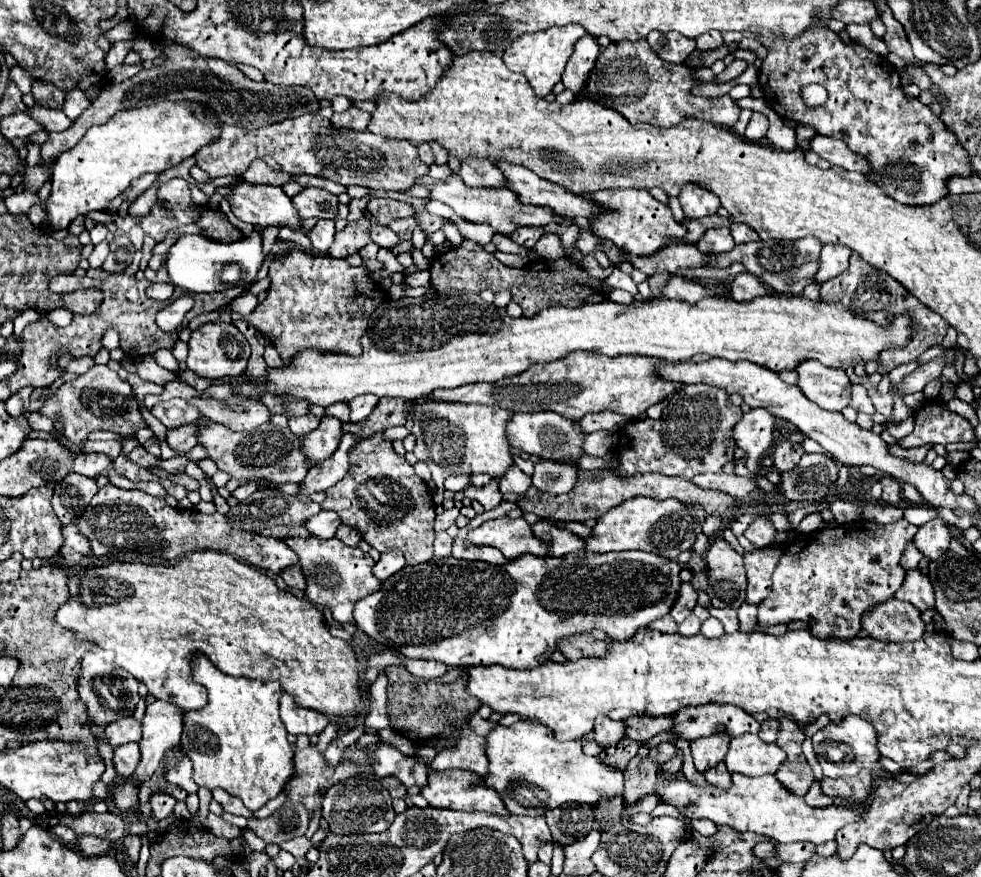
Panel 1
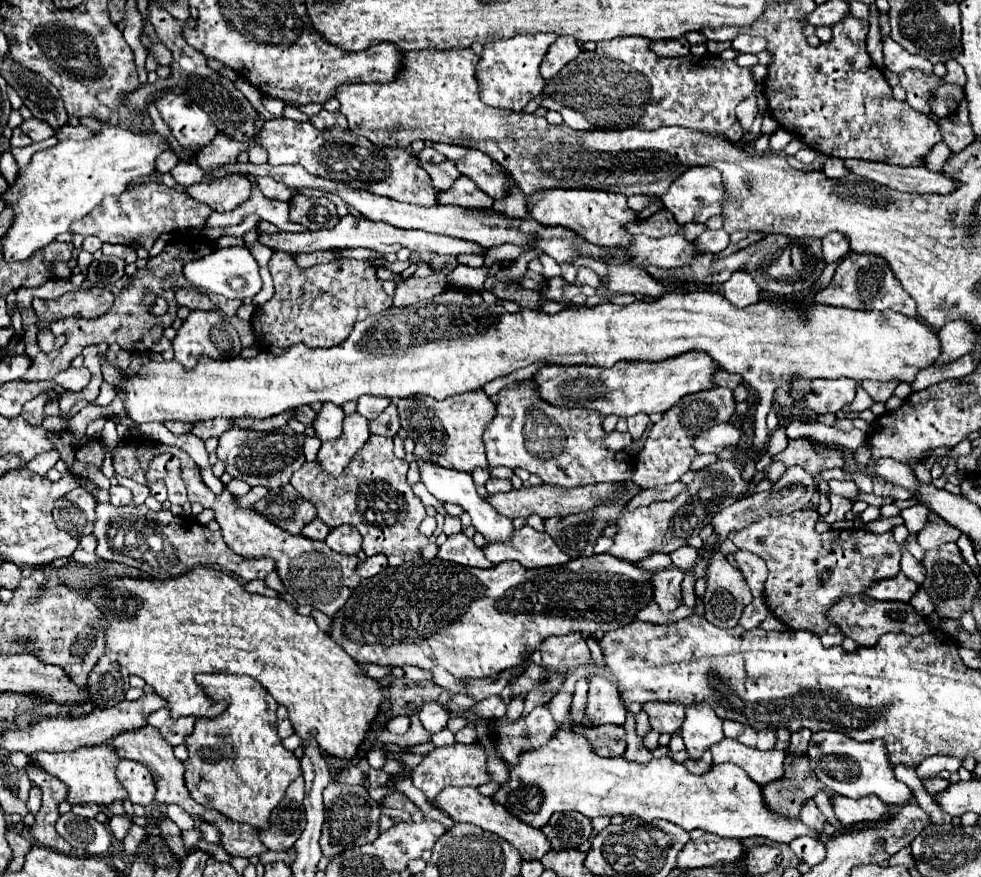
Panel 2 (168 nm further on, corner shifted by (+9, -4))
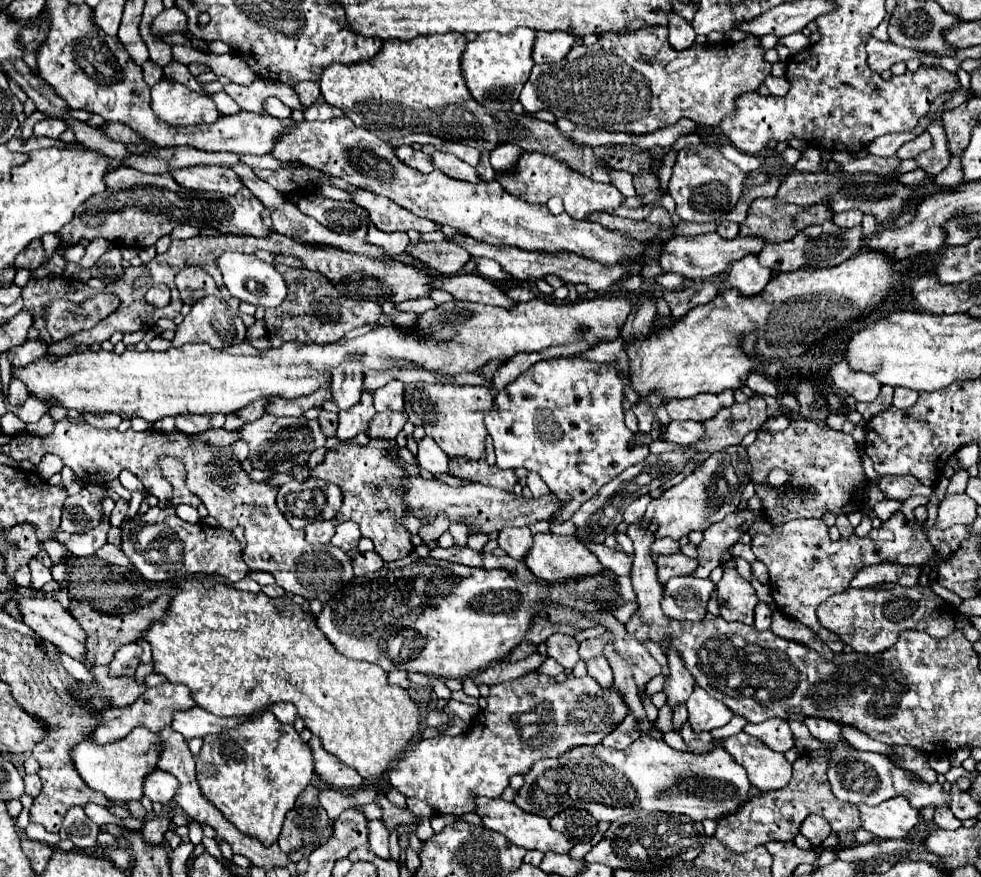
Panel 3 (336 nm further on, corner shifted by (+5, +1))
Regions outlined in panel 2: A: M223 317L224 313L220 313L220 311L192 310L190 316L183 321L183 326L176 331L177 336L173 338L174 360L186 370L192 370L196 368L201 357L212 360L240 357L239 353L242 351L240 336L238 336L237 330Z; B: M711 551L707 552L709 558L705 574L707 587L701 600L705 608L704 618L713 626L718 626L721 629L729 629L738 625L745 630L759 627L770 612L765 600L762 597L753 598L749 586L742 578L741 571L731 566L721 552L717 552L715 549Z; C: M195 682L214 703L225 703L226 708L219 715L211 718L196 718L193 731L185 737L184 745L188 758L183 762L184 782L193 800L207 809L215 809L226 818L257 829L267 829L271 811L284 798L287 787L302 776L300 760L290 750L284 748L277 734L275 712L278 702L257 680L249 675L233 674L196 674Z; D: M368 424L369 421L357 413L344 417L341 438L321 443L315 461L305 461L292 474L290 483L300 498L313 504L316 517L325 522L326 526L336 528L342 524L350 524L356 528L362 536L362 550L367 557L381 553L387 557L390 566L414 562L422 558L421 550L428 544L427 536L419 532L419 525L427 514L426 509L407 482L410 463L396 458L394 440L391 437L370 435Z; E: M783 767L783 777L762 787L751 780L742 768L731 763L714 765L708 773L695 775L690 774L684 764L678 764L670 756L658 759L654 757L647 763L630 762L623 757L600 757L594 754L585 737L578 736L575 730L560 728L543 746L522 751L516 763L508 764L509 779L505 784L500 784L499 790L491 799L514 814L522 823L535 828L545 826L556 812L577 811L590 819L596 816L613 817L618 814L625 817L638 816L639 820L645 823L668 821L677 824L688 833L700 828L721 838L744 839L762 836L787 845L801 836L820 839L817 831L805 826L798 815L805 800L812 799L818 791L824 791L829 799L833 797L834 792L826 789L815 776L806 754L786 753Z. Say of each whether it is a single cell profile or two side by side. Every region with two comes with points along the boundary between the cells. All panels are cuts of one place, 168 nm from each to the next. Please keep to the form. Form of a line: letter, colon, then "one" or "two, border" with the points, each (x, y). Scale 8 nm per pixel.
A: one
B: two, border (754, 599), (741, 611), (738, 624)
C: one
D: two, border (369, 434), (364, 444), (335, 477), (324, 473), (313, 461)
E: two, border (763, 787), (762, 797), (771, 809), (781, 814), (792, 814), (797, 817)

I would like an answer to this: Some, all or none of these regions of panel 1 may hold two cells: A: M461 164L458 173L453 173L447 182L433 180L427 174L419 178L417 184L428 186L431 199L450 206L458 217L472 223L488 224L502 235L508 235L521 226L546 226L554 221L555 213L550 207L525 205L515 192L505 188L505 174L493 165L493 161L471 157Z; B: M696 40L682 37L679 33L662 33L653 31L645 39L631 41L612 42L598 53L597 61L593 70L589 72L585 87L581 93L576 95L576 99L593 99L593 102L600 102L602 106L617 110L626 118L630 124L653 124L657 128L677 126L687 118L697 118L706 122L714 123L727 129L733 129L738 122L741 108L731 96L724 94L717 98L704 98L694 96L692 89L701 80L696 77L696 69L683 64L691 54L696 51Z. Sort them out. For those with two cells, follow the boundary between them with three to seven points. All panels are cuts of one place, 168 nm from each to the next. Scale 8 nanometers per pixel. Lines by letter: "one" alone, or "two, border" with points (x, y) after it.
A: two, border (458, 173), (459, 178), (469, 186), (504, 187)
B: two, border (645, 38), (647, 43), (666, 61), (682, 63)

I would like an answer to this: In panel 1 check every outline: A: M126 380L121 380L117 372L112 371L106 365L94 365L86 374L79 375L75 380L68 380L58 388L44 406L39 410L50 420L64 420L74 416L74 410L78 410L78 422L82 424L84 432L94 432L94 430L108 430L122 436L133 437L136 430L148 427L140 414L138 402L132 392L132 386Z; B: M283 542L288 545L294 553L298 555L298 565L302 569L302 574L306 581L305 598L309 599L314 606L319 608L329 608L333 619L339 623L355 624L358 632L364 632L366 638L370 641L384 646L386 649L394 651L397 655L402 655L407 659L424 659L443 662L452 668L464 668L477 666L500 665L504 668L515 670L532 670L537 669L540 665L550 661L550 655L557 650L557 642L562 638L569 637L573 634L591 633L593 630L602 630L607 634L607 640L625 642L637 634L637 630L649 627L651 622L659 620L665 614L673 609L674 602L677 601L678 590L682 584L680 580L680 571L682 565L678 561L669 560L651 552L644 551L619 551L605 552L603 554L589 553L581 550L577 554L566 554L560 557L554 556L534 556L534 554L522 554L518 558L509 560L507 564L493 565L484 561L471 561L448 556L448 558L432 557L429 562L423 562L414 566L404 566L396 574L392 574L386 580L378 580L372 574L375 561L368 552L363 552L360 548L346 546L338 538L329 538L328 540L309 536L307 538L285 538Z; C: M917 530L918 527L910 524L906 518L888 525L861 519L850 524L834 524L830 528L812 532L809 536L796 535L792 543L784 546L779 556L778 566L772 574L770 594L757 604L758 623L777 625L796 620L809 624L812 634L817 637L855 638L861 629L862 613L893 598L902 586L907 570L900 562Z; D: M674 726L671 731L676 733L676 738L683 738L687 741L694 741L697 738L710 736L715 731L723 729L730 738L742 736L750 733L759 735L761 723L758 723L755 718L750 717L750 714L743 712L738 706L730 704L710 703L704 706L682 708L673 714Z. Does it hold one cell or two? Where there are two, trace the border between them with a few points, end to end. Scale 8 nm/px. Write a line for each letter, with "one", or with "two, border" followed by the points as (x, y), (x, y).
A: one
B: two, border (381, 581), (373, 592), (368, 593), (353, 607), (352, 614), (355, 623)
C: one
D: one

